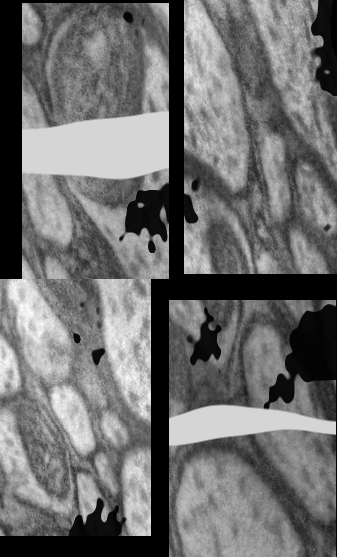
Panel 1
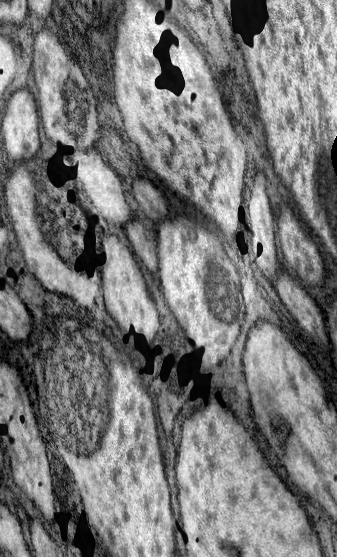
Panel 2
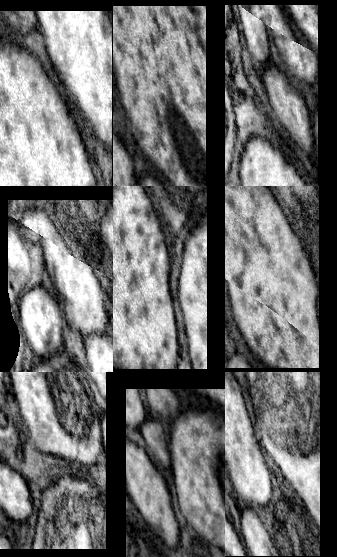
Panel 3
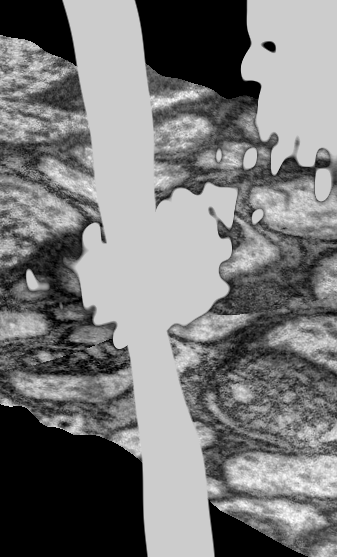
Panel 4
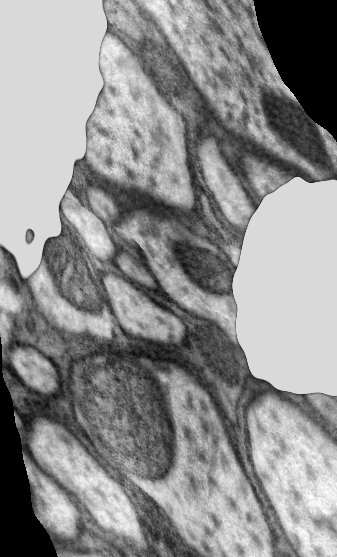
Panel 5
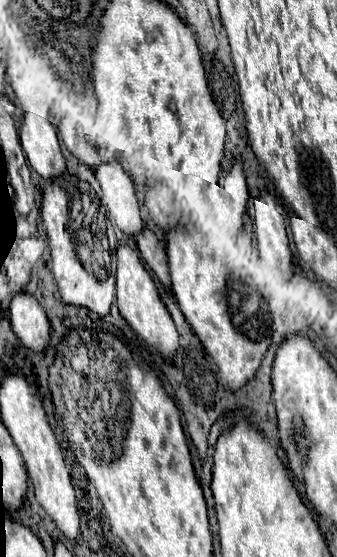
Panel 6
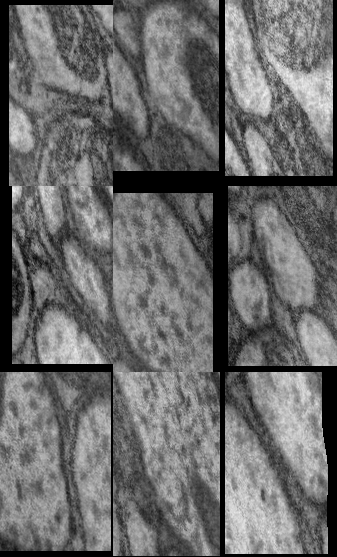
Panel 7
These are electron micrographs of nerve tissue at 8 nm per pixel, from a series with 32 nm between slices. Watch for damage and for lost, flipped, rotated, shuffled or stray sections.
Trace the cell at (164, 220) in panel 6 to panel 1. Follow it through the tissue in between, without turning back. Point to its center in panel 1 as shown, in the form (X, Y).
(114, 430)

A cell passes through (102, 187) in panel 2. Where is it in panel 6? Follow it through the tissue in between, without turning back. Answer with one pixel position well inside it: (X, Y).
(120, 197)

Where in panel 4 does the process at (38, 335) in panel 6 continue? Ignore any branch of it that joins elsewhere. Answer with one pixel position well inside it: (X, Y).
(128, 444)

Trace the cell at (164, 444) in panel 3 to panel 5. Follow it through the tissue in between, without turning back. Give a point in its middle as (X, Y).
(135, 271)

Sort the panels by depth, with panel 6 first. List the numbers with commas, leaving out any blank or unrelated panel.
6, 2, 5, 4, 1, 7, 3

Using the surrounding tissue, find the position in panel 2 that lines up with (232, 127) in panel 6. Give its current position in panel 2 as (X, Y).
(251, 146)

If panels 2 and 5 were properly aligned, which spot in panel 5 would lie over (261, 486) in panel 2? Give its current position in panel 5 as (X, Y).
(330, 460)

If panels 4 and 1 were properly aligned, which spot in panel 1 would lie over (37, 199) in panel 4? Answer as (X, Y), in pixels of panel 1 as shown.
(234, 145)

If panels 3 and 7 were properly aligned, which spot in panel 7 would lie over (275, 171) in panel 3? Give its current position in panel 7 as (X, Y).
(71, 337)

